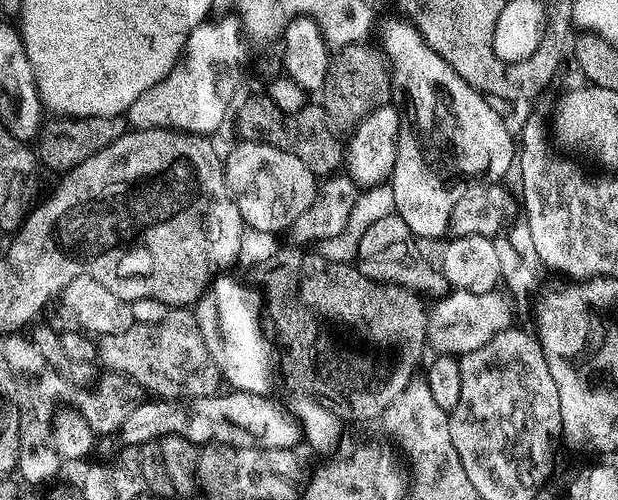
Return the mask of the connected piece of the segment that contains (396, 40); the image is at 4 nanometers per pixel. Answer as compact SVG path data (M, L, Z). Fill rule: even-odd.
M403 17L394 18L385 20L377 27L377 43L389 64L392 92L403 91L397 157L389 180L395 202L394 214L401 216L412 236L439 239L448 234L449 213L453 213L457 197L461 197L461 193L470 187L482 184L486 175L492 175L495 181L502 180L499 178L516 162L517 143L511 140L510 129L495 112L496 104L466 83L457 69L453 69L453 65L449 65L449 61L445 61L445 57L441 57L423 38L414 23Z

